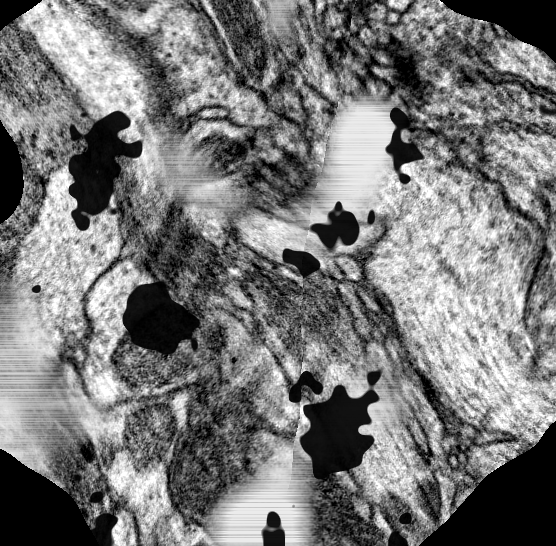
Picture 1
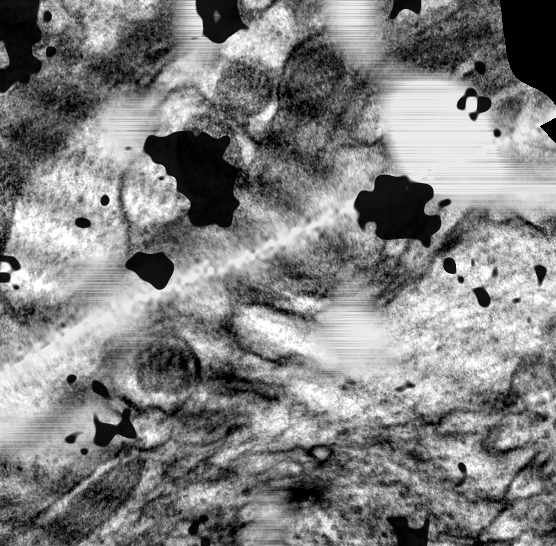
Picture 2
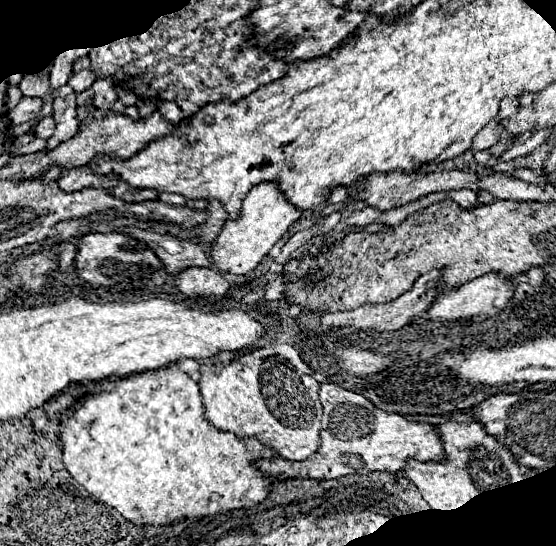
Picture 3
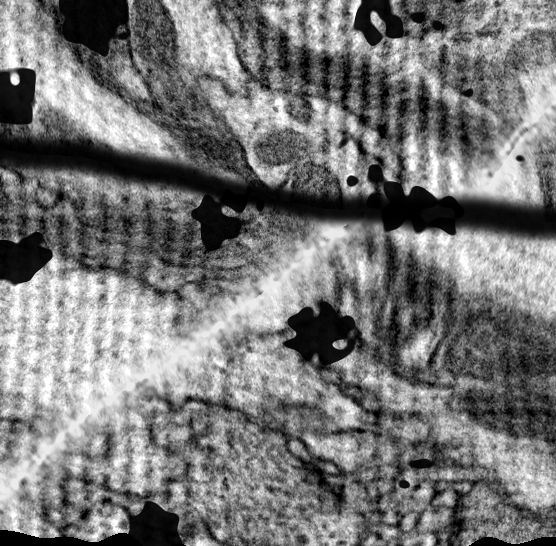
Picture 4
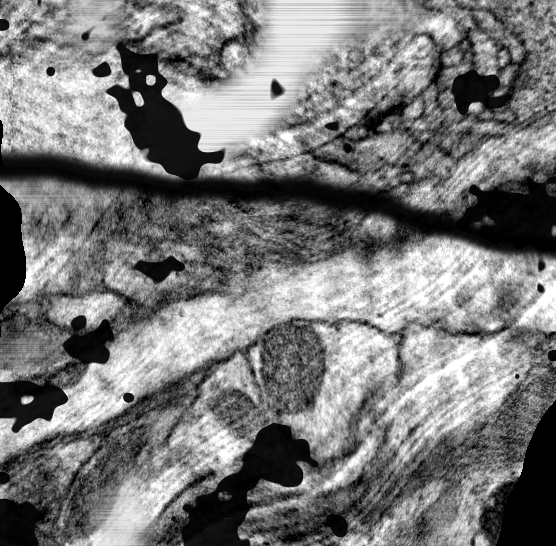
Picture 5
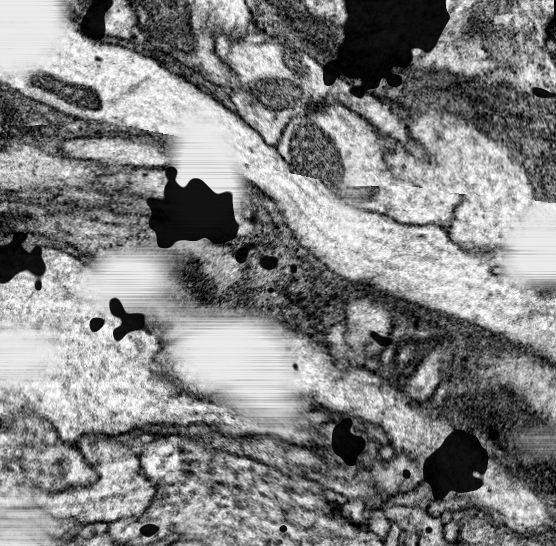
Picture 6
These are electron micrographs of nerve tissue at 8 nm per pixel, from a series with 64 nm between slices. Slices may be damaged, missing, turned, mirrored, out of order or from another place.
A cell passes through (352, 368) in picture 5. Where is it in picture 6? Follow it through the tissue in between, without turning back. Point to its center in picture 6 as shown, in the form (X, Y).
(340, 161)

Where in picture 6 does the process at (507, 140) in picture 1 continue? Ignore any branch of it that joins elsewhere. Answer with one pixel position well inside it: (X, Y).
(117, 494)

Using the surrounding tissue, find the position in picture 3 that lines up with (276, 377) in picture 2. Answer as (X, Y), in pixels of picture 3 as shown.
(209, 217)

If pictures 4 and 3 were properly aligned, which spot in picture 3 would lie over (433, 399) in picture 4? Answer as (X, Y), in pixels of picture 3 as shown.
(64, 208)

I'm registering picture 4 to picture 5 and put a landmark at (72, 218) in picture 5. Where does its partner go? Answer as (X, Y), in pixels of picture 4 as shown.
(65, 195)

